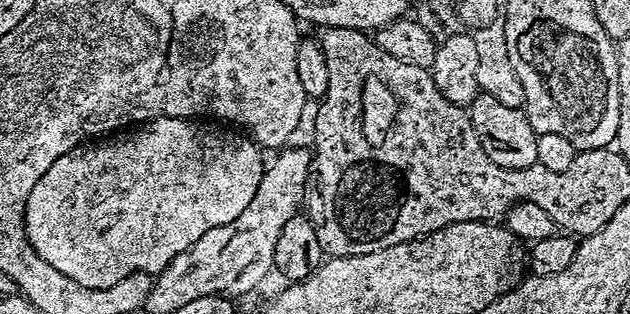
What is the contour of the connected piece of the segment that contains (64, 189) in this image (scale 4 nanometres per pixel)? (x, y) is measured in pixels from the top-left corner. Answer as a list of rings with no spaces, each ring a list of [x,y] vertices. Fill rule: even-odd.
[[[161,116],[159,120],[151,120],[145,126],[131,131],[129,133],[131,136],[127,140],[118,140],[115,144],[108,145],[107,148],[102,145],[102,142],[95,143],[98,144],[95,148],[82,146],[64,154],[64,158],[56,158],[56,162],[52,162],[52,166],[48,166],[48,174],[44,174],[40,178],[40,182],[36,182],[36,186],[32,186],[32,194],[28,194],[26,203],[26,237],[36,250],[36,254],[40,254],[40,258],[44,258],[44,262],[48,262],[48,266],[56,266],[56,270],[60,270],[60,274],[72,278],[72,282],[76,282],[80,286],[99,290],[114,290],[119,287],[117,284],[121,280],[126,280],[129,276],[136,275],[137,272],[157,274],[164,271],[165,267],[178,254],[193,246],[206,230],[222,226],[239,216],[240,212],[248,206],[248,202],[252,201],[257,187],[260,186],[264,171],[264,162],[262,164],[261,156],[263,153],[260,151],[259,145],[249,138],[229,140],[228,137],[221,136],[218,132],[209,132],[208,129],[201,128],[198,124],[201,123],[190,118]]]

